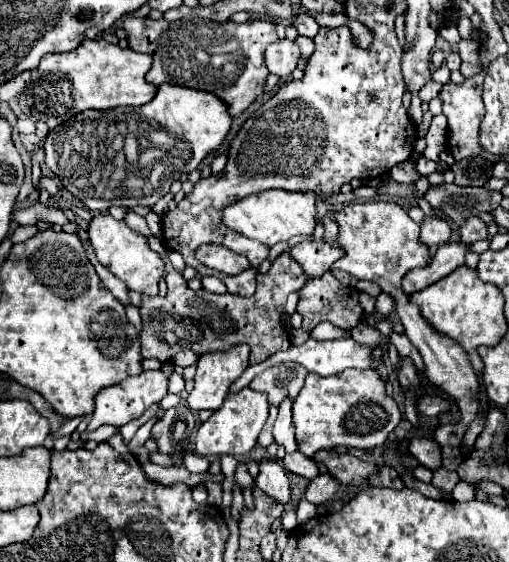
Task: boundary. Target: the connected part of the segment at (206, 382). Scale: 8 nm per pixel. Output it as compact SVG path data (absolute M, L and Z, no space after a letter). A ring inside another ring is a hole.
M239 343L227 351L203 353L197 361L195 387L187 397L189 409L215 411L221 407L231 383L249 365L249 345Z

